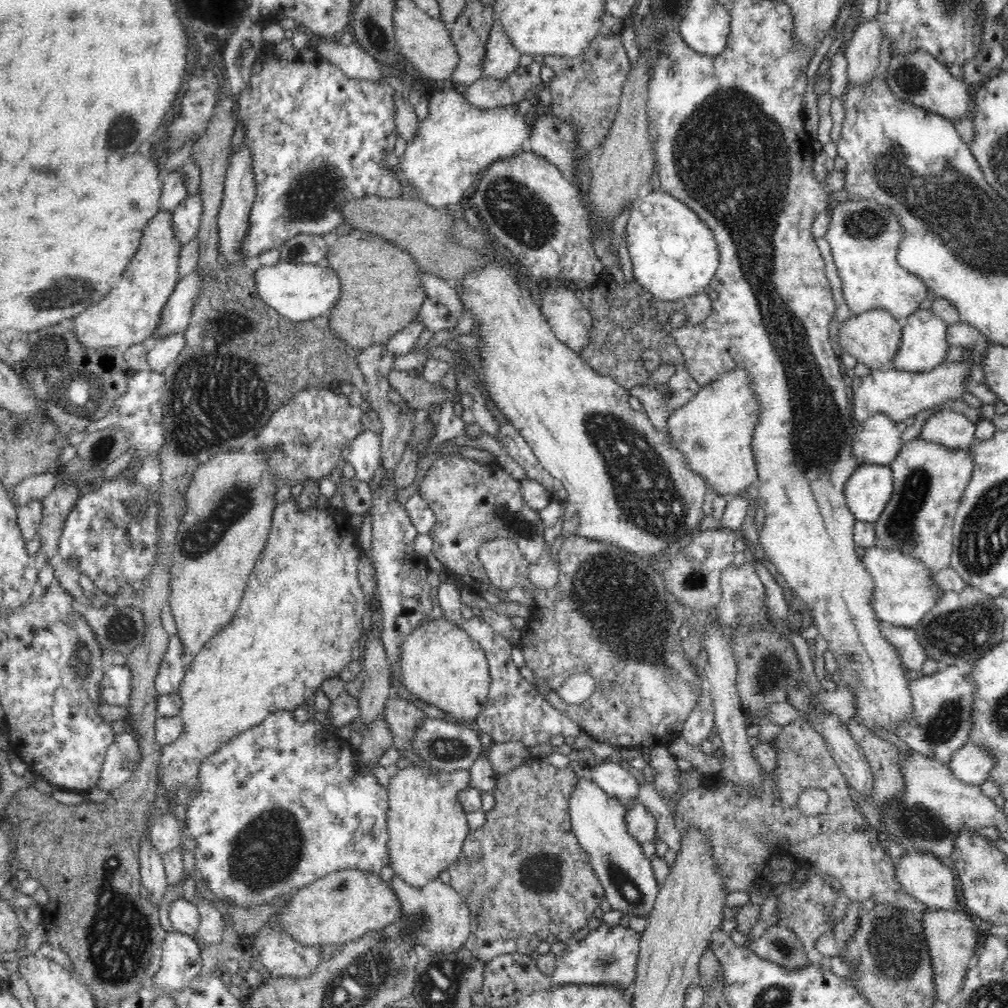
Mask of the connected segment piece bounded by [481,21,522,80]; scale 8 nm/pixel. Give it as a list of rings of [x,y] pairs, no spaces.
[[[498,21],[493,22],[488,40],[485,59],[481,64],[482,72],[485,77],[504,80],[518,68],[522,54],[512,46]]]

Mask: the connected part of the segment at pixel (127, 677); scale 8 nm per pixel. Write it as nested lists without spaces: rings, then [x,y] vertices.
[[[109,663],[101,677],[99,694],[102,702],[118,706],[128,705],[132,673],[127,665],[116,666]]]

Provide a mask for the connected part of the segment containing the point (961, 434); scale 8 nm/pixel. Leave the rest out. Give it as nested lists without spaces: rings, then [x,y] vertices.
[[[942,410],[928,418],[919,437],[926,442],[937,442],[950,450],[967,450],[976,442],[976,424],[966,415],[954,410]]]

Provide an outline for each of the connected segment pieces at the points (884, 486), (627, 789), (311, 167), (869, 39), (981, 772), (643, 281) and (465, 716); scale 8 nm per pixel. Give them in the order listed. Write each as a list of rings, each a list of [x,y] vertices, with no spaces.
[[[862,463],[844,487],[855,520],[871,523],[878,520],[890,500],[893,486],[894,475],[889,465]]]
[[[604,762],[600,766],[590,763],[591,778],[610,796],[623,800],[636,799],[641,777],[632,771],[626,764]]]
[[[288,39],[278,44],[265,42],[254,61],[248,86],[236,101],[238,120],[246,126],[245,144],[251,150],[256,181],[255,201],[248,234],[240,250],[240,264],[256,262],[260,254],[280,249],[289,238],[299,234],[330,239],[332,230],[343,224],[341,210],[348,201],[366,195],[380,198],[402,196],[399,180],[382,159],[384,150],[393,151],[398,135],[394,94],[394,88],[383,80],[348,78],[313,47],[306,45],[297,50]]]
[[[876,19],[862,21],[856,27],[845,52],[847,75],[852,83],[865,85],[874,75],[879,74],[882,29]]]
[[[968,742],[951,756],[947,765],[958,780],[981,785],[988,780],[994,763],[993,756],[983,746]]]
[[[652,191],[639,196],[632,204],[630,218],[627,220],[626,244],[633,266],[633,278],[656,300],[680,300],[692,296],[695,292],[707,291],[719,265],[720,253],[714,233],[709,226],[684,202],[666,194]]]
[[[433,616],[408,634],[400,650],[398,661],[403,691],[452,714],[456,722],[473,725],[486,706],[490,688],[489,664],[484,649],[458,625]]]

